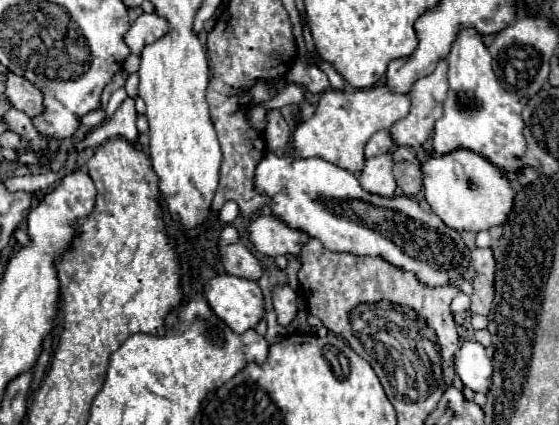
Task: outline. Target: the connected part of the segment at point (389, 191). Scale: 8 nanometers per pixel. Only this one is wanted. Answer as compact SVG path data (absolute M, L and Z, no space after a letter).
M387 152L387 154L365 160L365 166L359 174L359 182L363 190L371 194L379 194L387 198L393 196L397 188L393 178L393 156Z

